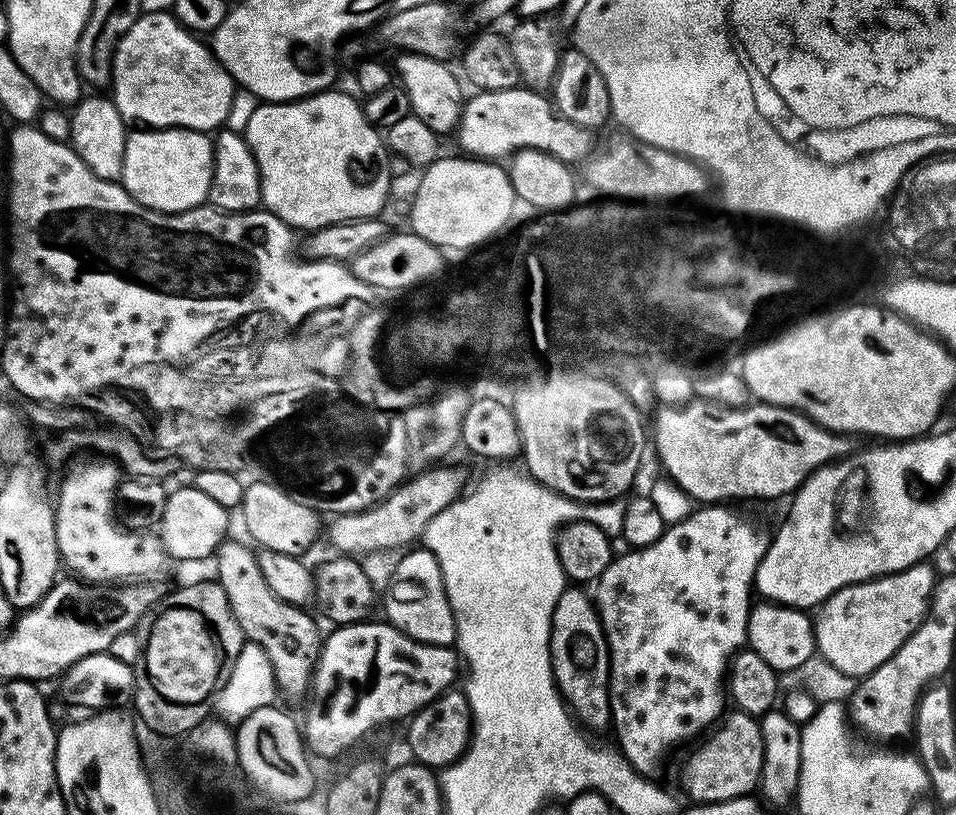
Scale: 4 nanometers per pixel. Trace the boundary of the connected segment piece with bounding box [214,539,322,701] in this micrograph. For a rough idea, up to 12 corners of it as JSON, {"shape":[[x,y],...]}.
{"shape":[[229,539],[218,583],[262,646],[276,690],[303,701],[322,631],[278,596],[257,553]]}

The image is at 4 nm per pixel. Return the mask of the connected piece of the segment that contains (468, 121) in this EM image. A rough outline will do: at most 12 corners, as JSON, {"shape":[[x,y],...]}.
{"shape":[[543,91],[467,97],[454,139],[469,157],[526,148],[572,166],[593,133]]}

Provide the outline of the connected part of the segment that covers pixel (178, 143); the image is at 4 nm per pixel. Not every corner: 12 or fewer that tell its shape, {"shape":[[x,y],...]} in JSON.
{"shape":[[129,131],[122,186],[155,212],[207,201],[213,141]]}

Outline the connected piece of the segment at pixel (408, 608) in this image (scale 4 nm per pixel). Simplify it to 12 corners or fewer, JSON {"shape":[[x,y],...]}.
{"shape":[[405,551],[382,596],[387,623],[422,644],[451,645],[456,620],[442,570]]}

